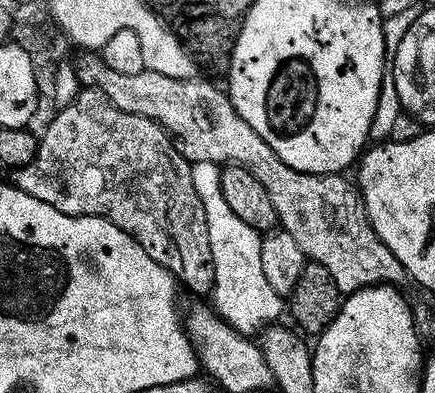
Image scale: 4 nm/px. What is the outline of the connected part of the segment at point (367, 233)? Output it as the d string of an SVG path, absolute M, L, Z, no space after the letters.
M86 51L78 61L78 85L82 87L93 87L101 91L105 97L120 111L128 111L132 115L144 115L148 119L157 121L171 137L174 138L178 150L186 156L187 161L217 161L231 165L243 165L268 191L268 199L272 199L272 207L277 224L300 243L307 258L320 267L326 268L336 279L336 287L343 295L355 293L357 289L366 289L370 285L385 285L389 283L394 287L402 287L407 284L408 278L404 267L388 251L388 247L376 235L372 223L366 214L366 208L362 202L362 195L358 192L353 180L345 181L345 176L336 173L301 173L284 163L244 119L234 109L229 96L222 93L210 81L198 81L194 77L188 79L176 79L163 73L157 73L151 69L142 69L136 75L124 75L121 71L112 71L108 63L104 63L101 56L94 51Z

